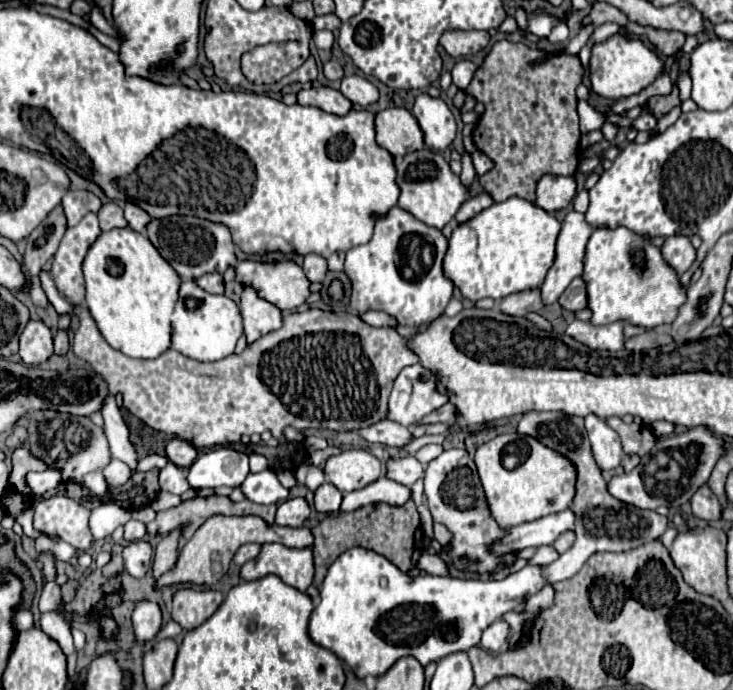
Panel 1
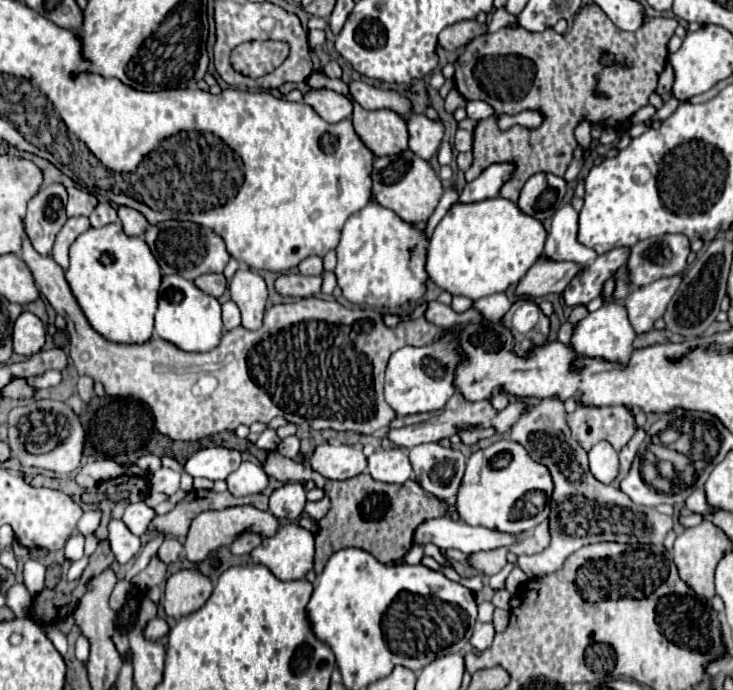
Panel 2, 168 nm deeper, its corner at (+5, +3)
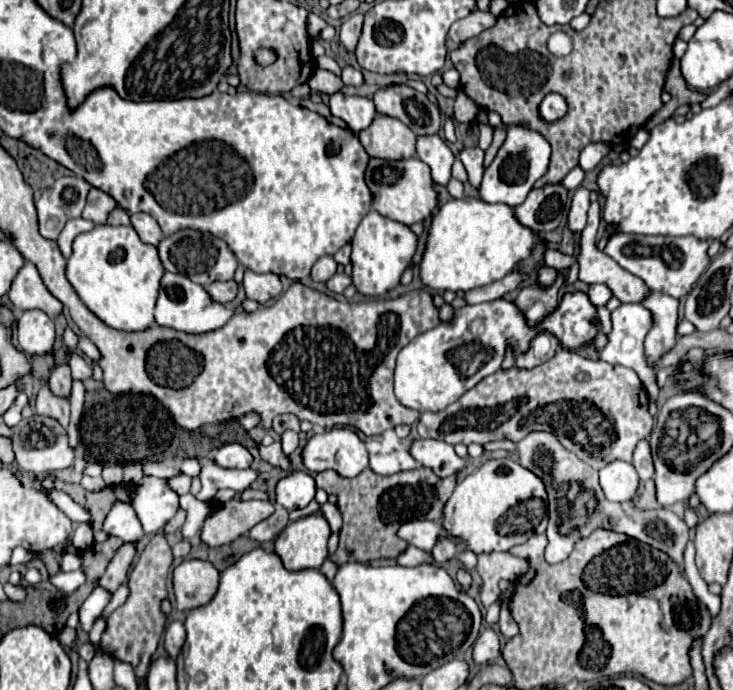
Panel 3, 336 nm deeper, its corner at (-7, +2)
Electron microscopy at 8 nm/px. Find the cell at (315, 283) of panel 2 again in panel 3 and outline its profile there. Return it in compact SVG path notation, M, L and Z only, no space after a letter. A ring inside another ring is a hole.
M340 272L340 274L334 274L334 276L326 282L326 286L328 286L328 290L332 290L332 292L344 292L344 288L346 288L350 282L352 282L352 278L346 276L344 272Z

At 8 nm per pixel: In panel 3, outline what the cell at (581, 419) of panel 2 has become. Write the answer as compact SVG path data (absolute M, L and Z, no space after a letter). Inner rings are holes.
M558 350L554 358L532 370L520 370L512 366L510 370L498 370L490 374L446 410L424 412L418 420L418 434L420 438L444 440L448 444L484 444L502 438L520 442L532 430L544 430L556 434L568 450L576 452L586 464L600 470L616 458L630 462L636 442L650 436L652 424L654 420L648 414L648 394L634 370L624 366L612 366L602 360L586 360L574 352Z

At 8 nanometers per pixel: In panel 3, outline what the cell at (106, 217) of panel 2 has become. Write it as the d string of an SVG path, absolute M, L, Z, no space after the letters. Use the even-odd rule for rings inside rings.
M120 206L116 210L112 210L112 214L108 214L108 220L106 224L110 226L118 226L118 224L130 224L130 216L126 210L122 210Z

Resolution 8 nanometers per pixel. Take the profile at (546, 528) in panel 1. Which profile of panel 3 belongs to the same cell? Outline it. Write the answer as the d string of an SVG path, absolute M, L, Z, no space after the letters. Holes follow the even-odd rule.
M406 522L404 526L400 526L398 536L404 538L408 544L430 552L440 540L450 540L454 544L460 544L460 538L452 538L452 534L448 534L448 530L444 530L444 526L440 526L440 522Z

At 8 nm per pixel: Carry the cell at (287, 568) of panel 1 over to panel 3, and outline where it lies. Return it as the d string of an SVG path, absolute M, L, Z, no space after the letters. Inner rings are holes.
M306 516L290 522L274 544L274 554L280 556L282 564L290 572L320 568L328 558L328 536L330 526L324 516Z

